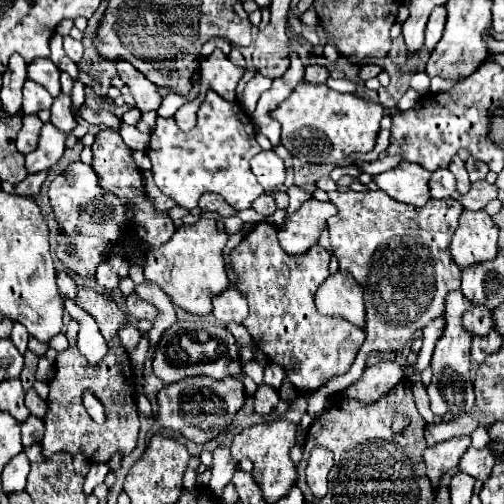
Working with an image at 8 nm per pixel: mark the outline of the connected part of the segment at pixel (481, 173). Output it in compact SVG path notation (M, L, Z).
M468 158L465 162L465 167L472 183L477 180L485 179L487 173L489 172L487 164L474 158Z

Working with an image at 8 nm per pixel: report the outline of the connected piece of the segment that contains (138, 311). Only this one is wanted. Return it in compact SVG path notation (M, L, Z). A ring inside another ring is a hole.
M131 294L129 298L127 298L127 310L129 310L129 314L133 316L133 318L145 318L145 320L155 320L155 316L157 316L157 310L151 306L151 304L147 304L147 302L143 302L137 294Z

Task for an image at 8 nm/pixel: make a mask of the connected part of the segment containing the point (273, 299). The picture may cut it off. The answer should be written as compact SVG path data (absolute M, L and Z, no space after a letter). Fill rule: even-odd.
M263 220L233 248L231 264L239 278L237 288L249 302L249 316L243 326L269 362L287 368L287 380L299 392L315 392L333 376L341 376L351 368L365 332L343 318L319 314L313 302L315 290L329 276L327 250L313 246L301 256L289 256L279 246L277 228Z

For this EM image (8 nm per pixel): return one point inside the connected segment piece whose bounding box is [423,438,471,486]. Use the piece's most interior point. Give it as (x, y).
(442, 457)

